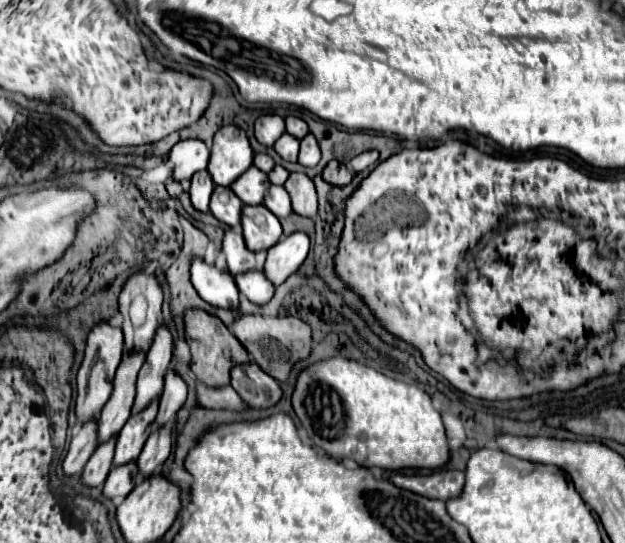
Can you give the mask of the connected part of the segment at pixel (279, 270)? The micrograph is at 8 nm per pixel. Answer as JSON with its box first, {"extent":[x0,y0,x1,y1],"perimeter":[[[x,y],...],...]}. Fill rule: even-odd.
{"extent":[264,231,310,287],"perimeter":[[[302,231],[282,237],[278,245],[268,249],[268,257],[264,263],[266,279],[276,287],[282,285],[304,263],[308,249],[310,249],[310,239]]]}

